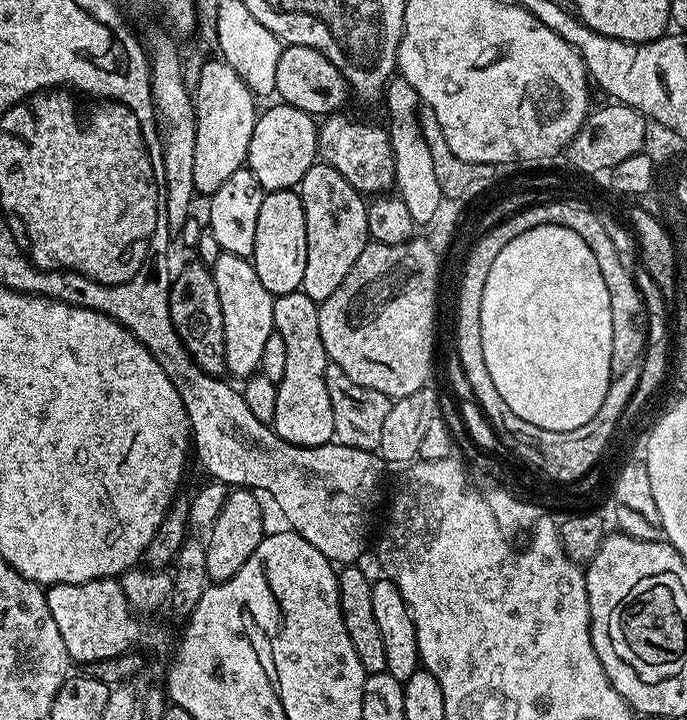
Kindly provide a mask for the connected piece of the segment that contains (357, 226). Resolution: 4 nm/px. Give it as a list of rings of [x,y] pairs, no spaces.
[[[323,162],[314,163],[306,170],[298,191],[306,214],[306,274],[302,274],[300,287],[310,299],[319,302],[330,298],[342,286],[342,278],[350,274],[350,266],[358,262],[358,254],[370,243],[368,204],[334,166]]]

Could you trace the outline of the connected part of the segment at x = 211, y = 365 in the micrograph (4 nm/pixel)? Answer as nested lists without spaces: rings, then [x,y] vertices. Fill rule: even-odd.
[[[198,260],[192,261],[173,279],[169,288],[168,310],[175,332],[187,346],[193,360],[204,372],[223,375],[225,366],[225,332],[221,302],[218,299],[217,284],[213,280],[211,269]]]

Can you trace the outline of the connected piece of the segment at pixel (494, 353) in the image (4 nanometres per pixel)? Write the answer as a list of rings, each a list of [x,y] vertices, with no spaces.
[[[543,224],[534,230],[526,230],[526,234],[518,234],[514,242],[506,245],[502,254],[494,258],[494,266],[490,266],[490,274],[486,278],[486,290],[482,290],[480,321],[482,350],[486,357],[486,366],[490,369],[490,378],[494,378],[494,387],[498,389],[498,394],[502,394],[506,406],[510,406],[510,410],[514,410],[518,418],[531,422],[533,426],[542,426],[542,430],[578,430],[578,426],[586,426],[586,422],[590,422],[590,418],[598,414],[614,375],[612,370],[614,330],[610,322],[610,290],[606,290],[602,270],[598,270],[598,261],[594,258],[590,246],[586,246],[586,242],[582,242],[582,238],[574,234],[574,230],[561,224]]]

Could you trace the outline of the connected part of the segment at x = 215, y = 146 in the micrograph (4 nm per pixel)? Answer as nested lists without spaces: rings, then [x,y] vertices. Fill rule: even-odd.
[[[215,58],[200,68],[194,88],[196,106],[196,133],[194,134],[194,186],[204,198],[211,198],[234,174],[234,170],[245,167],[248,162],[250,138],[258,115],[257,97],[234,74],[231,66],[222,58]]]

